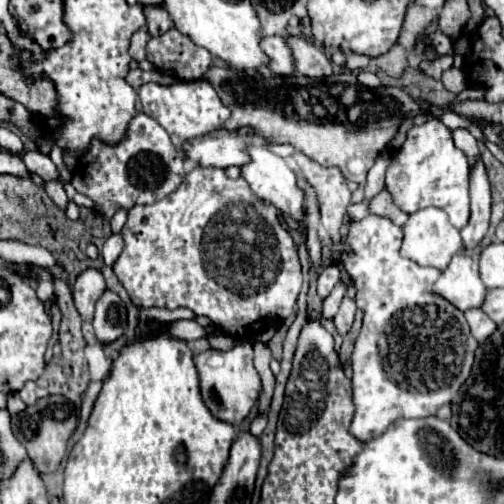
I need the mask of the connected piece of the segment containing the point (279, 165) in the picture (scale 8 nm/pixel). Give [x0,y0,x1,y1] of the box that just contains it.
[242,144,306,236]

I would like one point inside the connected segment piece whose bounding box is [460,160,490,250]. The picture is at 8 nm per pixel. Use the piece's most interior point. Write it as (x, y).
(479, 186)

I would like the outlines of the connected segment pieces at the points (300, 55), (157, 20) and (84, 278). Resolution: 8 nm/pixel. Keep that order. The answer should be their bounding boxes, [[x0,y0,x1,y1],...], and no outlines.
[[288,36,332,78],[146,6,172,36],[74,268,106,320]]

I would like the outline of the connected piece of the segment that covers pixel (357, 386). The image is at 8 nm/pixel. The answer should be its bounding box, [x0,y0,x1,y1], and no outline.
[342,214,478,442]

